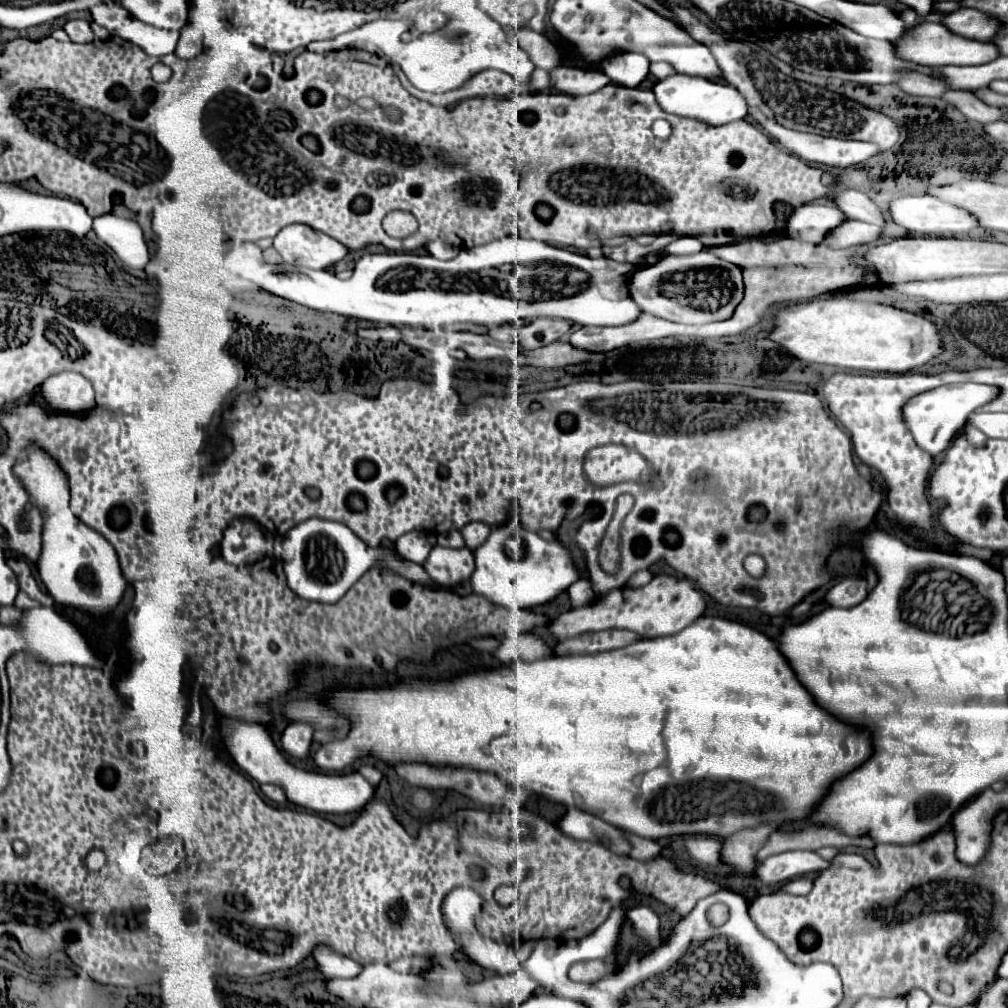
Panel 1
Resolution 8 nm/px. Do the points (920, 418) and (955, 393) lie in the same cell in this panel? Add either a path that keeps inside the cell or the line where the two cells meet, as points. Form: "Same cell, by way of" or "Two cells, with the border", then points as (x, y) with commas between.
Same cell, by way of (926, 415)

